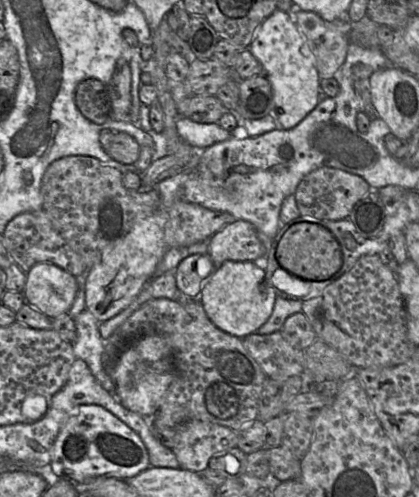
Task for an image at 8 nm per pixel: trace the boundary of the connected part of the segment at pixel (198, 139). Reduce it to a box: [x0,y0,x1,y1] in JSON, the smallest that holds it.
[176,117,232,149]

